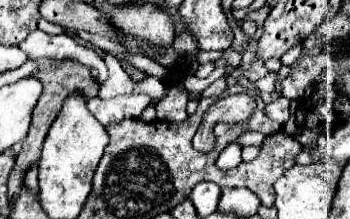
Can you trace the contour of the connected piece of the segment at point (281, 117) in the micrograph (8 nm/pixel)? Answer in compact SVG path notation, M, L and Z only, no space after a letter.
M279 97L265 107L265 114L273 121L284 125L289 119L289 99Z

